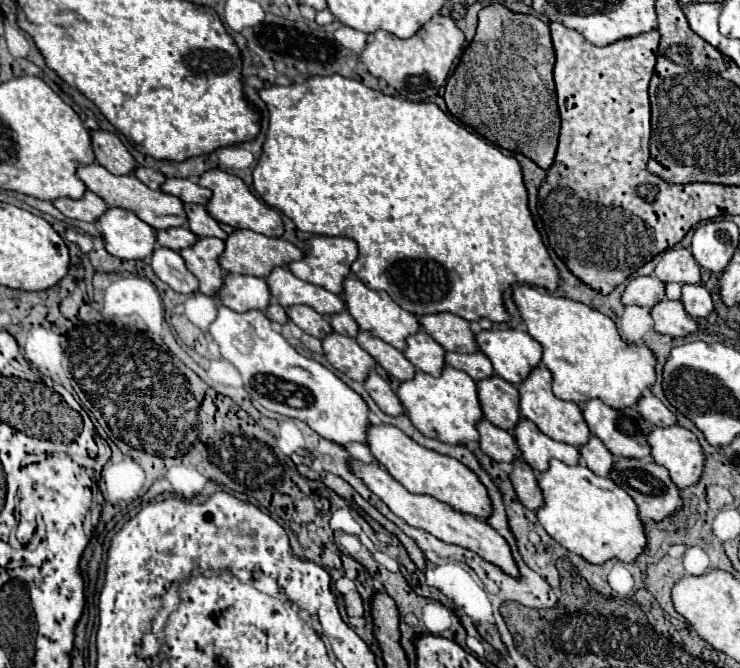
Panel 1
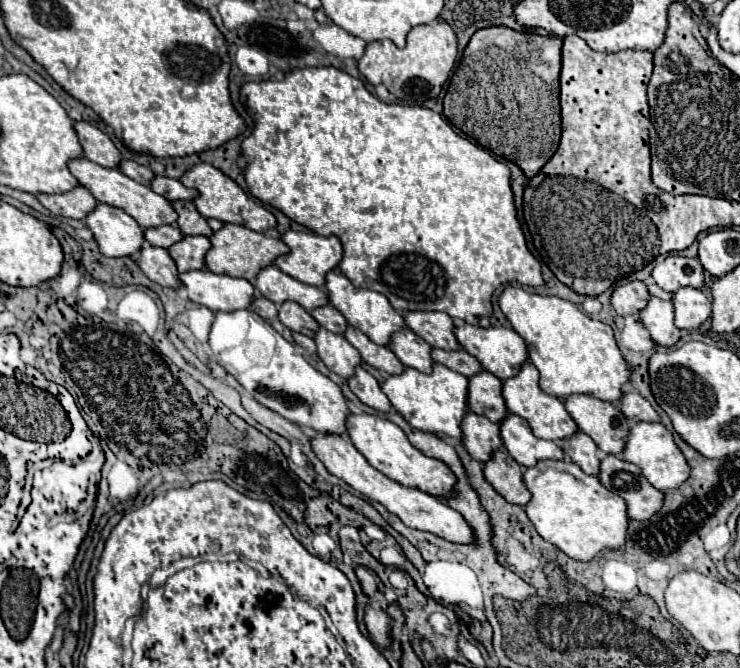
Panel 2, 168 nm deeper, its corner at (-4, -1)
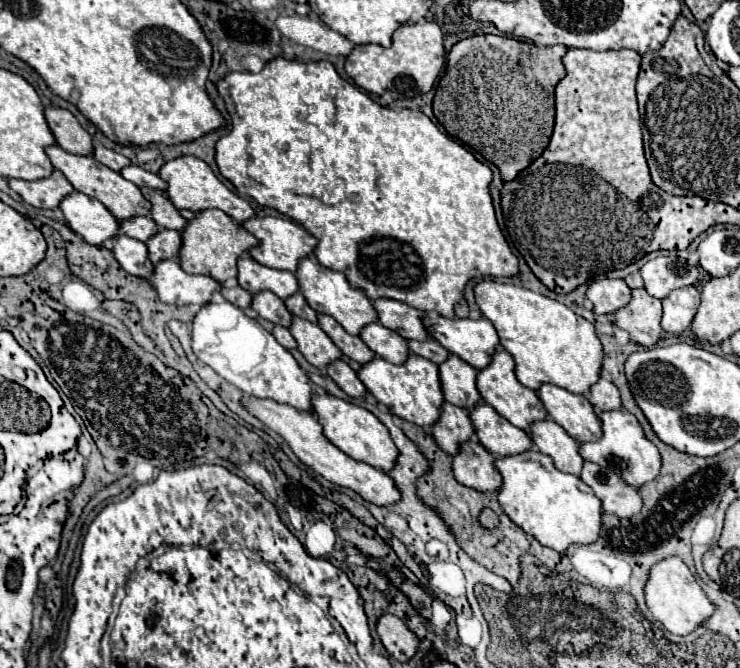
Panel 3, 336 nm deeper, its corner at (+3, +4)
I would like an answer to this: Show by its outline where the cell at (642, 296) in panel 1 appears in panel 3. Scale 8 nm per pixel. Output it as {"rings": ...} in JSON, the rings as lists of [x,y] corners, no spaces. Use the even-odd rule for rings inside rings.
{"rings":[[[595,280],[589,284],[585,296],[593,302],[595,314],[613,314],[631,300],[631,290],[623,280]]]}

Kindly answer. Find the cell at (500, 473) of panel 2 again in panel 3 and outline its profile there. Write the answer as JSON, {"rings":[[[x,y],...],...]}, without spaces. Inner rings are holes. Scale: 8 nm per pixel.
{"rings":[[[471,436],[453,456],[453,474],[467,488],[495,494],[501,486],[501,476],[495,470],[493,460],[495,458],[479,444],[477,436]]]}

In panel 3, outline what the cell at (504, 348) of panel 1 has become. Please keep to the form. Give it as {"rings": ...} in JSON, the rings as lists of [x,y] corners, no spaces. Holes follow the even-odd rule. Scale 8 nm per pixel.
{"rings":[[[427,312],[423,316],[423,324],[425,324],[427,332],[431,334],[431,338],[435,338],[443,348],[447,348],[451,354],[459,356],[461,360],[465,360],[467,364],[471,364],[477,370],[485,368],[491,362],[491,356],[493,356],[495,348],[499,346],[499,336],[487,318],[479,318],[479,320],[453,318],[451,320],[451,318],[443,318],[437,312]]]}

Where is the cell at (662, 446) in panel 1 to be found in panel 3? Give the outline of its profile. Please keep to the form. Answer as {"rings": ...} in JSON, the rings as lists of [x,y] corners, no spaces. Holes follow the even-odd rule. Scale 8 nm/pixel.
{"rings":[[[609,410],[609,412],[601,412],[597,414],[599,422],[601,422],[601,438],[597,442],[583,442],[579,444],[579,454],[583,460],[587,462],[595,462],[603,468],[611,468],[615,472],[621,474],[623,482],[639,488],[647,482],[651,482],[661,468],[661,456],[657,452],[657,448],[645,438],[643,428],[639,426],[637,418],[633,414],[629,414],[627,410]]]}

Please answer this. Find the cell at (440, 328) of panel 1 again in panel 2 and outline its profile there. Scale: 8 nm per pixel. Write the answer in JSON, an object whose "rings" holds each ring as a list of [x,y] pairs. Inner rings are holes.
{"rings":[[[414,311],[404,315],[406,327],[412,329],[418,337],[428,341],[432,347],[444,351],[462,349],[454,337],[454,321],[448,313],[442,311]]]}

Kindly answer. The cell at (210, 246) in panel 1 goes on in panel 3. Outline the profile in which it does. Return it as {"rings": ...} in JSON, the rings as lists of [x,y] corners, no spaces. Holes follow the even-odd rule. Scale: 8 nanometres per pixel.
{"rings":[[[159,230],[145,244],[147,244],[147,250],[149,250],[149,260],[153,264],[157,264],[159,260],[167,260],[167,258],[177,258],[179,256],[181,234],[175,232],[175,230]]]}

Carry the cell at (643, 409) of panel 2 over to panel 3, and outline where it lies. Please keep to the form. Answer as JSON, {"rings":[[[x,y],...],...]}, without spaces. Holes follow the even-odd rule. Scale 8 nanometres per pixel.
{"rings":[[[599,378],[599,382],[595,382],[589,388],[587,400],[593,404],[593,408],[597,412],[603,412],[603,410],[619,410],[621,408],[619,390],[615,388],[615,384],[611,380],[605,380],[605,378]]]}

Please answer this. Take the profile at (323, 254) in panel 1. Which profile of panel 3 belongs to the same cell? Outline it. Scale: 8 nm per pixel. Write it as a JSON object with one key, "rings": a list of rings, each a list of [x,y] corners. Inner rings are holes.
{"rings":[[[253,216],[245,222],[241,222],[241,226],[259,240],[259,244],[249,250],[249,256],[259,264],[269,266],[269,268],[277,268],[277,270],[295,272],[299,260],[313,254],[313,248],[317,244],[317,240],[305,228],[301,228],[297,222],[293,222],[289,218],[273,218],[273,216],[259,218],[259,216]]]}

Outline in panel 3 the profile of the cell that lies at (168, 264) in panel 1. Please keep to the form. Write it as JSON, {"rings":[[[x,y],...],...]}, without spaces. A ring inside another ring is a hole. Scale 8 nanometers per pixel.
{"rings":[[[119,232],[117,236],[111,238],[111,242],[113,242],[111,254],[115,256],[115,260],[121,264],[121,268],[127,274],[133,274],[133,276],[139,276],[139,278],[151,276],[153,264],[149,262],[147,246],[141,240],[129,238],[129,236]]]}

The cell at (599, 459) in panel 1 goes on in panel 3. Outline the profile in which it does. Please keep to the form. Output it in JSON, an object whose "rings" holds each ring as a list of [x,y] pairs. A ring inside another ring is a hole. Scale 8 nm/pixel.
{"rings":[[[537,420],[531,422],[529,438],[539,448],[541,454],[547,454],[553,458],[555,468],[569,474],[579,474],[583,460],[579,456],[579,444],[553,420]]]}

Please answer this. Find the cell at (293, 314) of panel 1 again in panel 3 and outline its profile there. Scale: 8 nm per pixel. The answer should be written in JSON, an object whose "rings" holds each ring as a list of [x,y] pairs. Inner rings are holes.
{"rings":[[[269,290],[253,294],[251,308],[261,318],[265,318],[265,320],[269,320],[273,324],[281,324],[281,326],[289,326],[291,324],[291,312],[285,308],[283,300],[279,296],[275,296],[273,292],[269,292]]]}

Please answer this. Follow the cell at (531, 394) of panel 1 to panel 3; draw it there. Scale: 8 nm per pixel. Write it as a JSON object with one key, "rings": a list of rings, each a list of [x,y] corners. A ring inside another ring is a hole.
{"rings":[[[497,346],[489,366],[477,372],[477,382],[475,384],[477,384],[477,390],[479,390],[481,398],[489,406],[493,406],[499,416],[503,416],[505,420],[509,420],[513,426],[517,426],[521,430],[529,430],[529,424],[535,422],[535,420],[543,420],[547,416],[547,412],[545,412],[537,392],[519,384],[519,380],[515,378],[513,368],[515,368],[513,358],[501,346]]]}

